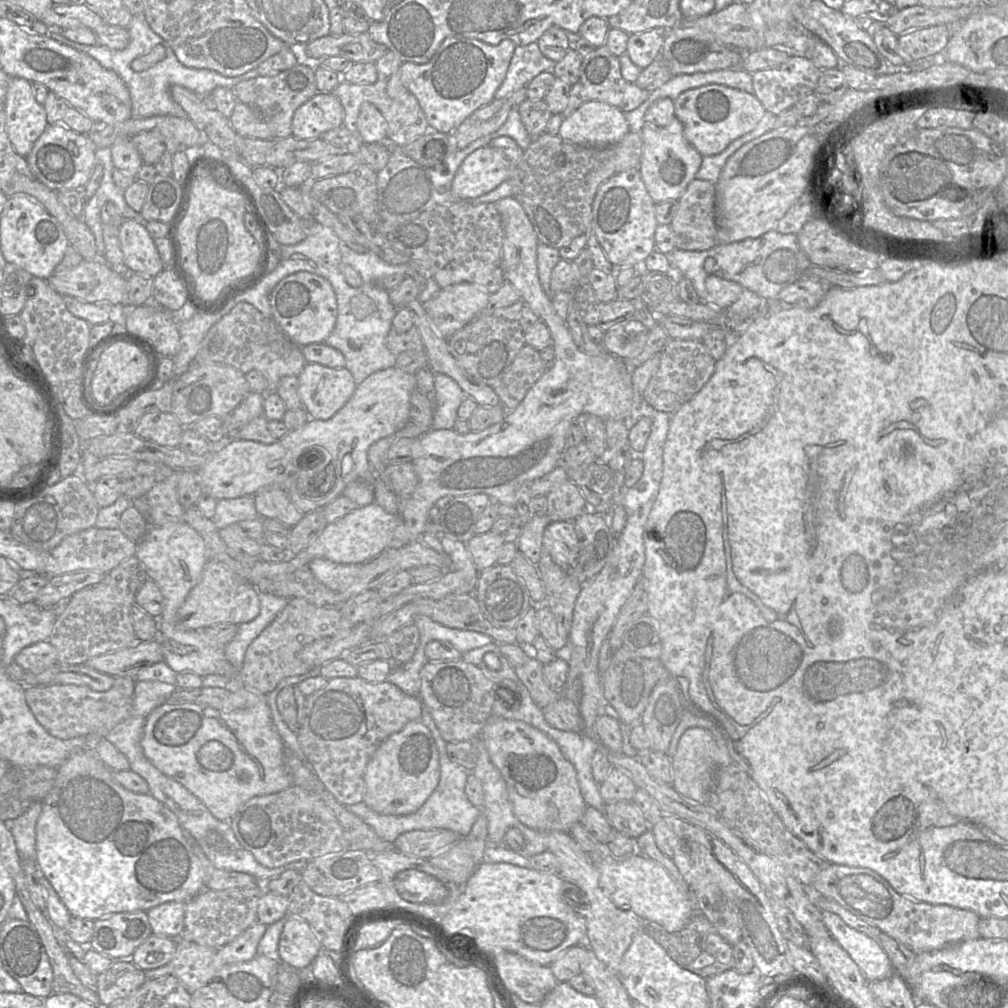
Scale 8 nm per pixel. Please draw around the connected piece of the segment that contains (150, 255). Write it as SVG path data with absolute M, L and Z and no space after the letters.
M144 219L124 220L119 228L119 242L129 271L155 277L164 270L154 238L147 231Z

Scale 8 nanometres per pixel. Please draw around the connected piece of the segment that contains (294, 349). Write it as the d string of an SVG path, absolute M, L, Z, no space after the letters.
M247 302L236 303L208 330L194 358L194 365L224 364L244 374L256 370L267 380L268 391L275 391L284 377L298 376L306 363L302 347L282 331L272 315L264 315Z

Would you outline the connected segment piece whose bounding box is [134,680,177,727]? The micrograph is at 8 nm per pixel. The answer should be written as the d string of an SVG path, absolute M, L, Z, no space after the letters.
M136 680L134 689L135 714L143 716L143 727L149 714L165 703L177 687L159 681Z

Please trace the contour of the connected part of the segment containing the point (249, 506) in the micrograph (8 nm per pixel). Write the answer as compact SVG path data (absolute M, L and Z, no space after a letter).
M253 496L219 499L214 516L211 518L218 529L251 520L259 516Z

